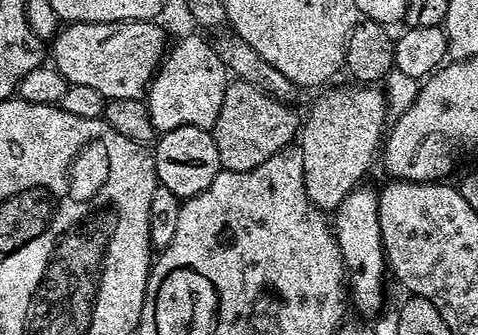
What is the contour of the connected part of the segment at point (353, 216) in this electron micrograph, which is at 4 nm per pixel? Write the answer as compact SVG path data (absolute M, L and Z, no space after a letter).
M366 188L355 189L338 204L332 213L332 228L342 257L346 261L348 293L352 298L353 308L355 305L362 313L377 314L383 308L382 276L387 276L388 266L378 218L378 193L374 189L372 191Z

